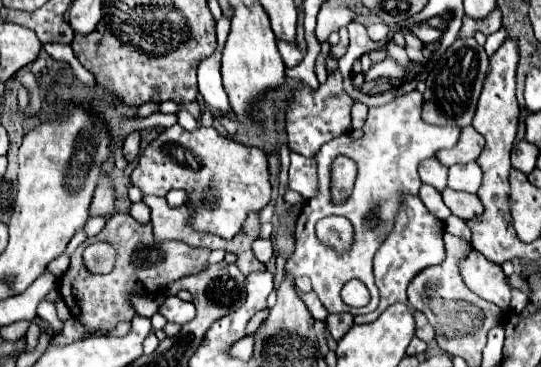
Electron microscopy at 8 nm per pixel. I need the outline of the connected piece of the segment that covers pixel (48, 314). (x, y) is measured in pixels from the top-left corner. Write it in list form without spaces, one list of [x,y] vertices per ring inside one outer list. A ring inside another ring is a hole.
[[[41,300],[41,302],[39,302],[39,308],[37,308],[37,314],[39,314],[43,320],[47,320],[47,322],[53,326],[55,332],[59,332],[59,330],[63,328],[63,322],[59,320],[57,310],[55,310],[55,302],[51,302],[51,300]]]

